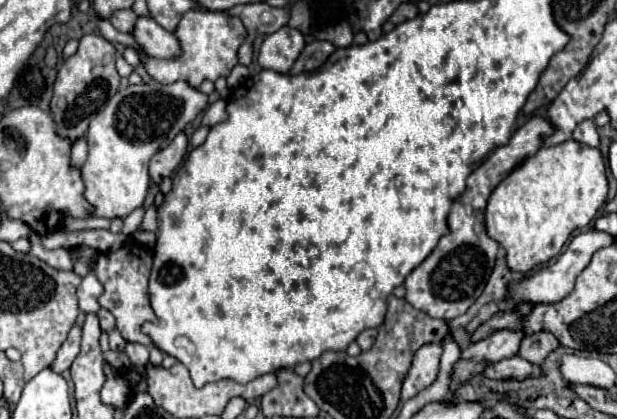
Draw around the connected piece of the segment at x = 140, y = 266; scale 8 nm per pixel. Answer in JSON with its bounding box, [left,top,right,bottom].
[91,245,155,345]

